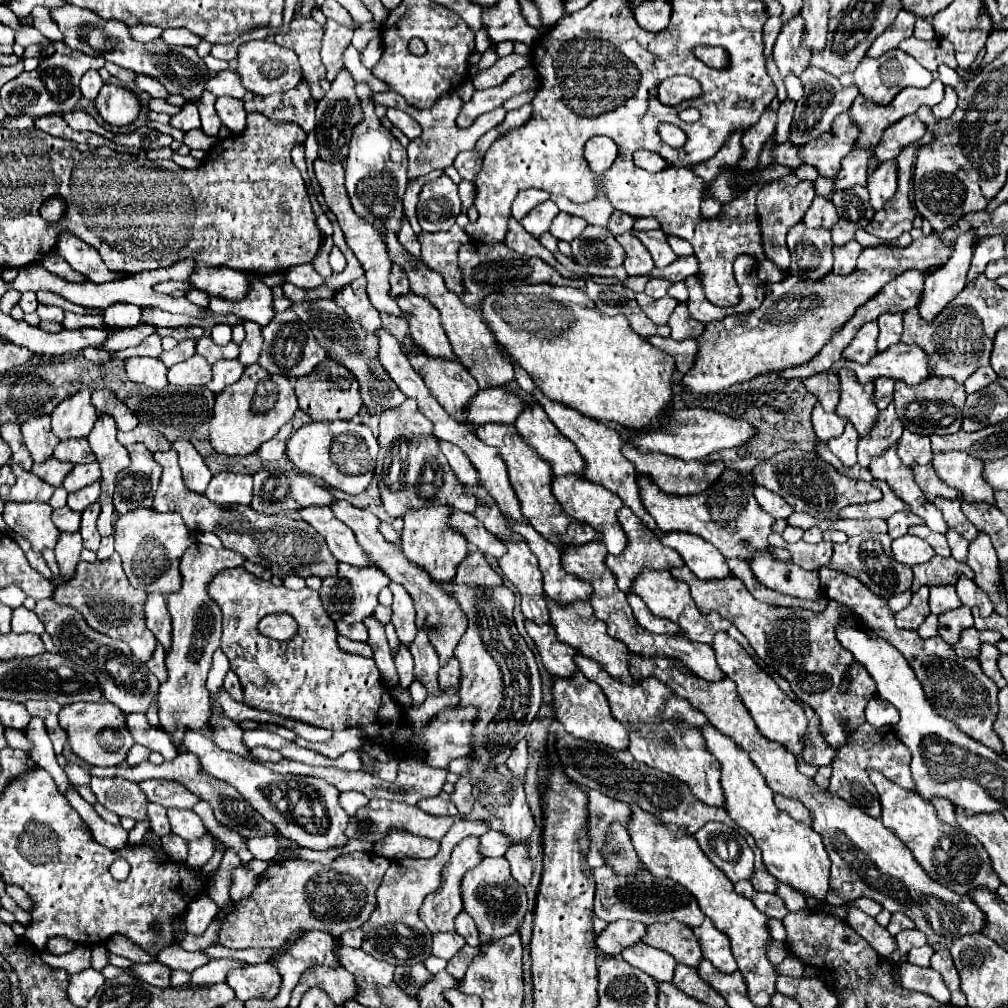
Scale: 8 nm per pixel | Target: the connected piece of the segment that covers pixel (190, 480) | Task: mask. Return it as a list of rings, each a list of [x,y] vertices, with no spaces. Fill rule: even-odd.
[[[177,440],[173,448],[179,452],[179,466],[183,470],[183,482],[191,492],[205,494],[205,488],[209,480],[213,478],[211,470],[199,456],[199,452],[187,442],[187,440]]]

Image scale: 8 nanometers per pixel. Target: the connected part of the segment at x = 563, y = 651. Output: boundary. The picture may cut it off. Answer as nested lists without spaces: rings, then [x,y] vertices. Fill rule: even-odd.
[[[525,620],[525,628],[533,638],[541,662],[549,674],[571,676],[571,672],[575,672],[577,666],[573,664],[573,656],[577,652],[573,648],[567,648],[567,644],[555,640],[555,630],[551,630],[551,624],[533,624],[531,620]]]

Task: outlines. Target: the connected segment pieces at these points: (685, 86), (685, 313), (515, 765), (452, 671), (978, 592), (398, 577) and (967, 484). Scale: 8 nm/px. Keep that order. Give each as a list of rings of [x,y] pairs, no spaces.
[[[673,76],[659,84],[659,100],[667,106],[675,106],[683,100],[699,96],[701,88],[695,78],[689,76]]]
[[[679,304],[675,308],[675,312],[671,314],[669,318],[669,328],[671,328],[671,338],[673,340],[685,340],[685,338],[699,338],[705,330],[703,324],[699,324],[697,320],[693,320],[689,316],[689,310],[687,310],[687,304]]]
[[[521,740],[515,750],[511,752],[509,760],[507,760],[507,768],[517,776],[517,778],[525,778],[525,770],[527,770],[527,742]]]
[[[451,660],[445,668],[439,670],[439,690],[447,690],[451,686],[459,686],[459,662]]]
[[[961,576],[955,584],[957,588],[957,594],[961,598],[961,602],[969,608],[977,606],[979,608],[979,614],[981,616],[989,616],[991,614],[991,600],[987,600],[987,594],[983,594],[983,590],[967,576]]]
[[[335,502],[335,504],[331,504],[331,510],[335,512],[335,516],[343,524],[347,524],[355,532],[355,536],[357,536],[359,544],[363,546],[363,550],[377,562],[377,566],[391,578],[391,582],[401,584],[409,592],[409,596],[415,602],[415,612],[417,612],[415,624],[417,624],[419,630],[431,630],[429,632],[429,642],[433,644],[433,648],[439,654],[439,664],[445,666],[453,658],[453,650],[455,650],[455,646],[459,644],[461,636],[467,630],[467,616],[459,608],[455,596],[451,592],[445,592],[439,584],[435,584],[427,576],[427,572],[423,572],[423,568],[411,564],[403,556],[403,552],[401,552],[401,548],[397,544],[391,544],[391,542],[387,542],[383,538],[383,534],[379,532],[379,522],[381,520],[375,514],[371,514],[369,510],[359,510],[359,508],[355,508],[355,506],[347,504],[347,502]]]
[[[937,452],[933,468],[943,482],[951,488],[961,490],[967,500],[985,500],[995,504],[993,488],[983,480],[983,462],[969,456],[967,452]]]

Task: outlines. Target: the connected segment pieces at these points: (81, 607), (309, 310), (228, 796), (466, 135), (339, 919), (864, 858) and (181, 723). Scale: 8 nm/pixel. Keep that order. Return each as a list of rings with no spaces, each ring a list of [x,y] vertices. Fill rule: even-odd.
[[[113,554],[107,560],[97,560],[91,564],[79,562],[75,580],[71,580],[71,584],[57,586],[53,600],[59,604],[77,608],[93,630],[107,634],[115,640],[123,640],[133,650],[135,658],[147,662],[153,656],[153,652],[157,648],[157,640],[145,626],[147,592],[135,590],[129,584],[129,580],[121,568],[121,558],[117,554]]]
[[[313,300],[313,302],[301,302],[291,306],[297,316],[307,322],[313,328],[315,338],[319,340],[319,344],[327,350],[327,356],[331,360],[335,360],[337,364],[345,366],[359,382],[359,392],[363,398],[363,406],[367,408],[369,414],[379,416],[389,408],[397,408],[405,402],[405,394],[397,388],[395,382],[391,382],[389,374],[385,372],[385,368],[379,362],[377,350],[379,350],[379,338],[377,334],[369,334],[365,332],[357,322],[353,322],[345,310],[341,306],[337,306],[333,300]]]
[[[179,752],[179,756],[173,762],[163,762],[159,766],[151,764],[151,762],[143,762],[135,768],[131,768],[131,772],[123,772],[123,768],[111,766],[111,768],[91,768],[91,776],[127,776],[127,780],[151,780],[151,778],[165,778],[165,780],[179,780],[179,784],[183,784],[185,788],[191,788],[191,792],[199,794],[205,802],[211,804],[217,822],[225,824],[227,828],[233,828],[235,832],[239,832],[243,838],[257,838],[257,836],[267,836],[277,832],[277,828],[271,822],[265,822],[263,816],[259,816],[259,812],[255,812],[255,808],[251,808],[251,804],[247,804],[247,800],[243,800],[243,796],[227,782],[217,780],[215,776],[207,774],[201,768],[201,762],[195,754],[191,752]]]
[[[393,90],[391,92],[383,92],[383,94],[373,94],[373,100],[375,100],[375,104],[385,104],[389,108],[401,108],[403,112],[413,116],[421,124],[421,128],[423,128],[423,134],[419,138],[415,138],[415,142],[409,142],[409,146],[407,146],[407,154],[409,154],[409,180],[425,176],[431,170],[443,170],[443,168],[451,166],[459,152],[471,150],[475,146],[475,142],[479,140],[479,136],[483,136],[487,130],[495,128],[499,122],[503,122],[505,114],[507,114],[507,110],[503,106],[499,106],[499,108],[495,108],[491,112],[481,114],[473,122],[471,128],[457,128],[455,118],[457,118],[459,110],[455,110],[455,108],[439,108],[439,110],[433,110],[433,114],[429,116],[429,114],[423,114],[423,110],[407,104],[405,98],[399,96]]]
[[[353,852],[337,858],[329,866],[307,860],[285,860],[271,864],[259,878],[255,896],[237,904],[237,912],[221,920],[219,938],[215,944],[225,948],[271,946],[279,948],[291,932],[299,928],[331,932],[339,938],[345,930],[361,928],[375,910],[375,890],[389,868],[389,860],[369,852]]]
[[[633,654],[629,656],[629,672],[635,680],[655,676],[661,682],[667,682],[671,690],[685,700],[689,700],[695,708],[703,710],[707,720],[725,736],[735,738],[739,746],[749,752],[751,760],[767,780],[767,786],[775,794],[783,794],[787,798],[799,800],[803,806],[811,810],[813,816],[813,830],[821,834],[823,844],[831,858],[831,880],[829,880],[829,892],[825,902],[831,906],[843,906],[849,900],[855,898],[871,898],[875,902],[881,902],[883,908],[889,912],[903,912],[907,914],[915,924],[917,930],[921,930],[929,946],[935,950],[949,948],[955,938],[963,934],[981,932],[983,928],[983,914],[975,904],[971,904],[971,898],[961,898],[953,890],[947,890],[945,886],[939,886],[935,880],[931,880],[917,864],[917,860],[911,856],[909,848],[897,840],[895,832],[887,830],[879,818],[871,818],[859,808],[847,804],[835,794],[827,794],[821,790],[811,778],[803,776],[797,770],[797,756],[783,748],[781,744],[771,744],[759,736],[759,730],[755,728],[755,722],[751,720],[751,714],[743,708],[743,702],[735,694],[735,682],[733,680],[717,680],[709,682],[699,676],[695,676],[681,660],[669,658],[669,656],[641,656]],[[899,894],[905,894],[905,900],[899,898]]]
[[[193,544],[183,560],[181,560],[181,576],[183,586],[173,596],[167,596],[167,608],[173,618],[173,648],[167,652],[167,670],[169,680],[159,688],[159,720],[161,728],[173,738],[173,742],[183,748],[185,732],[193,730],[207,738],[213,736],[213,728],[209,724],[211,704],[209,690],[205,688],[207,672],[211,668],[211,654],[219,648],[221,638],[221,612],[215,602],[207,596],[207,584],[215,578],[217,572],[225,568],[243,566],[245,558],[231,550],[215,550],[205,544]]]

